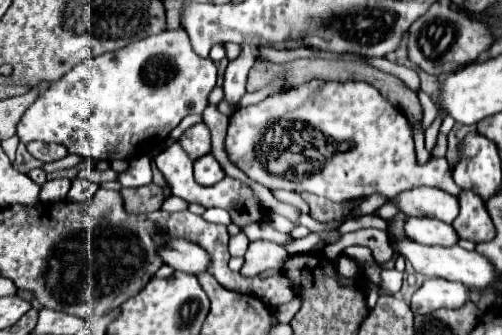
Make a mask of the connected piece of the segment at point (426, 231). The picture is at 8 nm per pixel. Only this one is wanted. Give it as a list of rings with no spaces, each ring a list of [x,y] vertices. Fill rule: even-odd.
[[[407,216],[405,234],[415,242],[421,242],[427,246],[453,246],[459,240],[451,224],[429,216],[419,216],[419,218]]]

